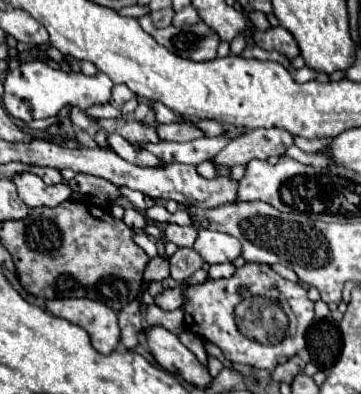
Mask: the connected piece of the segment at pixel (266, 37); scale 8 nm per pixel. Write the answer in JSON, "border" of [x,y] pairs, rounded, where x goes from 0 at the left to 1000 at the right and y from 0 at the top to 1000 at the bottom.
{"border":[[[701,69],[701,99],[706,109],[723,119],[723,124],[740,124],[740,129],[773,129],[773,135],[789,135],[801,150],[823,145],[828,140],[828,119],[823,119],[823,104],[812,99],[812,89],[789,74],[789,69],[751,69],[745,79],[723,84]]]}

